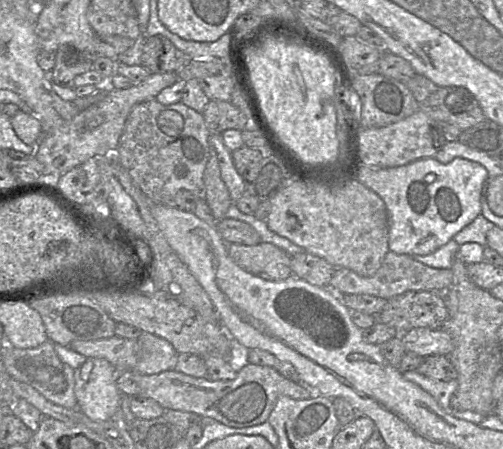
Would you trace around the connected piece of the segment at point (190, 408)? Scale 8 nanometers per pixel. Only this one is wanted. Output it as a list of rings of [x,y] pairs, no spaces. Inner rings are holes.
[[[246,364],[237,372],[235,379],[227,381],[210,381],[175,370],[142,375],[138,396],[155,400],[164,410],[194,413],[232,428],[246,428],[265,423],[277,399],[281,396],[288,396],[295,400],[310,398],[307,389],[286,379],[275,369],[253,364]]]

